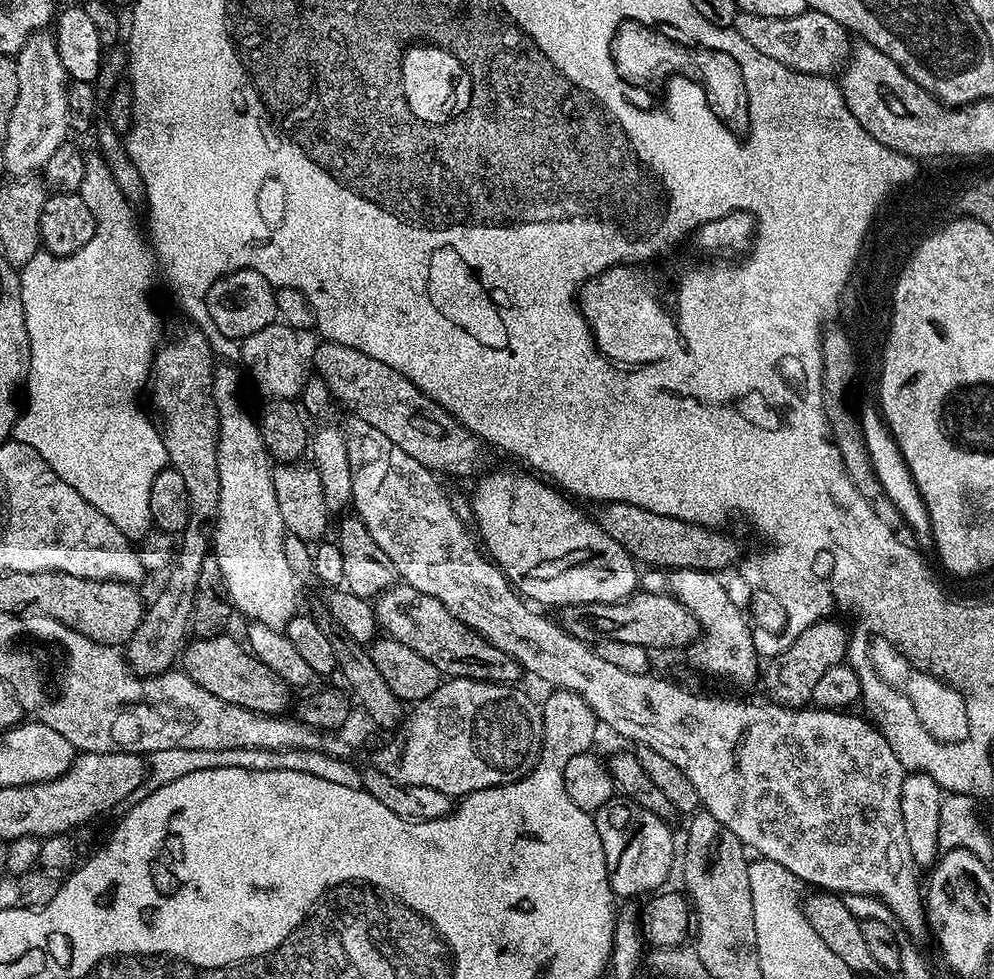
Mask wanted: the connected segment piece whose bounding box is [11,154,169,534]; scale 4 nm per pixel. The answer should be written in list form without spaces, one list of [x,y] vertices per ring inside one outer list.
[[[89,155],[86,159],[86,178],[82,178],[82,186],[78,195],[90,206],[90,214],[94,214],[96,219],[96,229],[94,238],[86,242],[86,246],[78,249],[73,256],[51,256],[49,252],[43,250],[34,254],[30,262],[26,262],[19,269],[20,289],[22,290],[22,310],[26,314],[26,334],[30,342],[30,362],[28,363],[28,379],[26,381],[26,393],[28,392],[28,409],[21,411],[16,417],[16,424],[12,428],[11,439],[17,440],[19,444],[30,446],[58,474],[66,486],[74,486],[90,506],[94,506],[114,526],[118,526],[126,534],[140,532],[144,534],[149,531],[152,524],[150,514],[150,486],[154,478],[162,469],[169,467],[166,446],[163,435],[155,423],[152,424],[144,417],[142,409],[136,405],[136,395],[140,392],[140,387],[147,385],[150,380],[150,373],[154,363],[154,357],[158,351],[160,340],[160,320],[156,317],[154,309],[148,305],[148,287],[152,284],[152,256],[148,253],[146,245],[140,241],[140,232],[132,228],[132,212],[128,208],[120,208],[122,197],[120,192],[113,186],[112,176],[106,171],[103,155]]]

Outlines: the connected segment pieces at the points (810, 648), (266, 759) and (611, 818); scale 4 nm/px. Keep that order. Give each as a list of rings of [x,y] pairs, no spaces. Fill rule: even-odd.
[[[825,618],[816,620],[808,629],[803,630],[802,634],[793,639],[783,650],[775,653],[776,657],[768,664],[768,669],[763,669],[762,684],[764,680],[764,688],[768,691],[767,699],[769,701],[783,705],[785,708],[803,708],[811,701],[814,694],[814,685],[822,678],[822,674],[826,674],[826,670],[830,666],[841,663],[845,659],[850,632],[847,627],[836,621],[836,618]]]
[[[287,748],[286,750],[158,750],[146,760],[144,783],[138,786],[134,794],[136,800],[146,798],[149,792],[158,790],[177,778],[186,778],[194,770],[211,768],[241,768],[242,770],[294,770],[302,774],[314,774],[314,778],[326,778],[326,782],[335,782],[338,786],[359,788],[362,784],[362,772],[351,764],[351,759],[331,756],[318,750]]]
[[[613,798],[600,807],[594,819],[606,854],[608,881],[617,897],[636,898],[632,896],[640,896],[643,892],[652,894],[667,885],[664,883],[672,872],[672,855],[675,852],[677,855],[678,844],[672,841],[669,821],[665,817],[638,806],[633,800]]]

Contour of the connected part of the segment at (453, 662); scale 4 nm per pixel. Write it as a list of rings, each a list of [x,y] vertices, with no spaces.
[[[397,582],[393,588],[388,588],[385,592],[375,597],[374,607],[376,610],[376,622],[382,629],[383,635],[402,642],[403,646],[410,647],[415,653],[420,654],[427,661],[432,662],[440,671],[441,677],[474,679],[511,685],[519,683],[520,676],[523,677],[523,668],[520,667],[520,664],[516,660],[510,658],[505,651],[498,650],[488,640],[478,635],[474,629],[464,625],[438,598],[424,594],[421,590],[416,590],[414,586]]]

